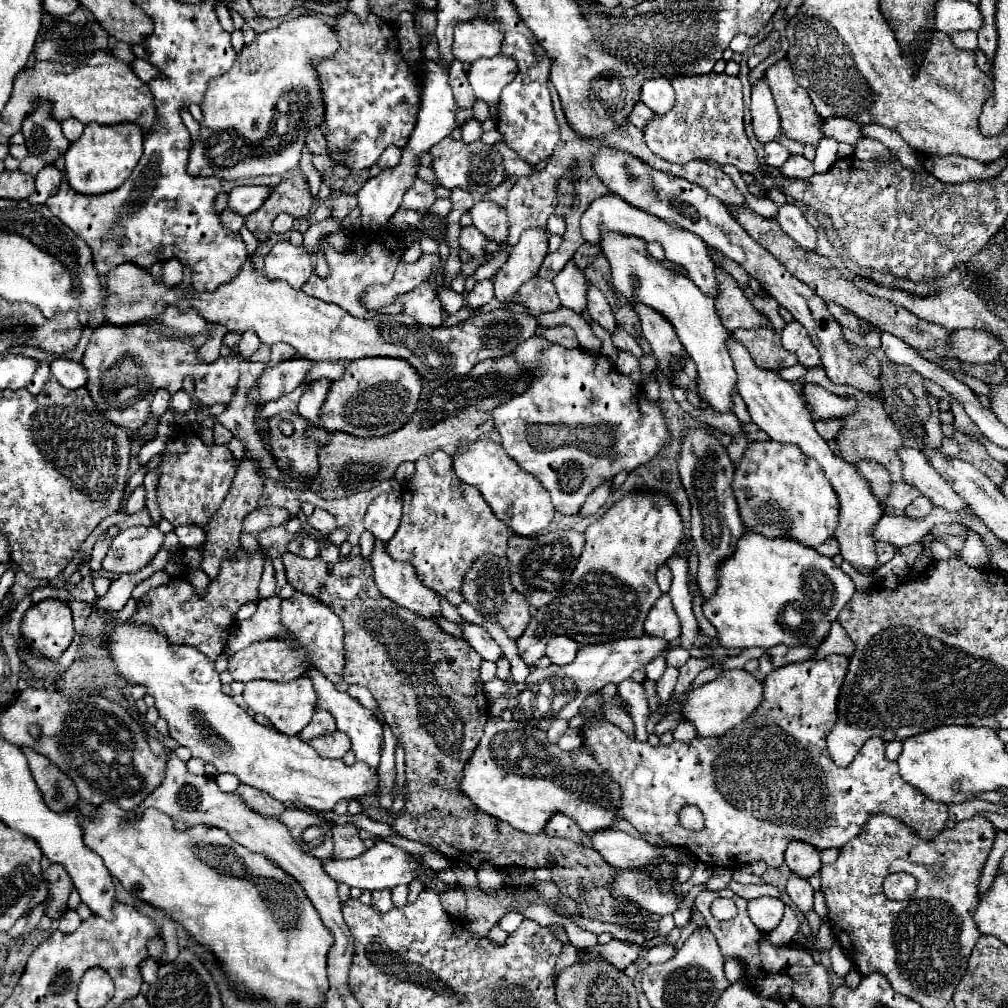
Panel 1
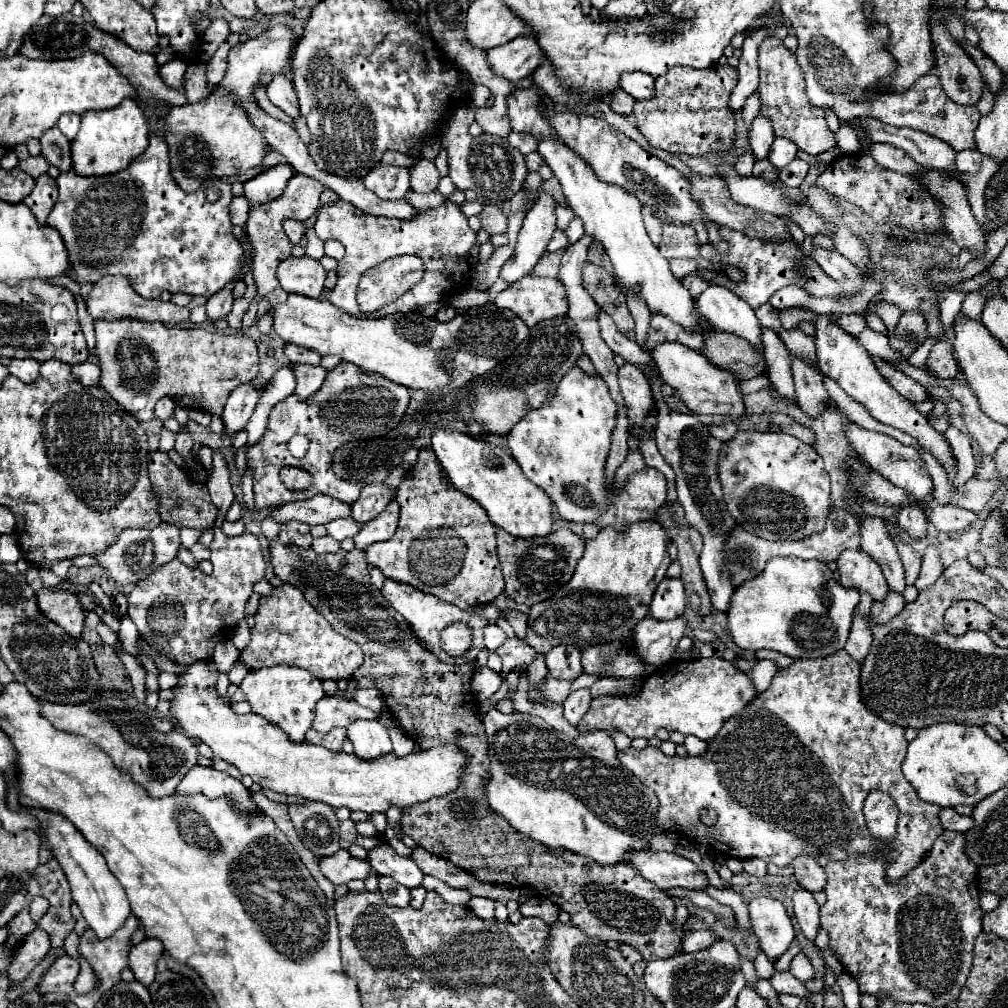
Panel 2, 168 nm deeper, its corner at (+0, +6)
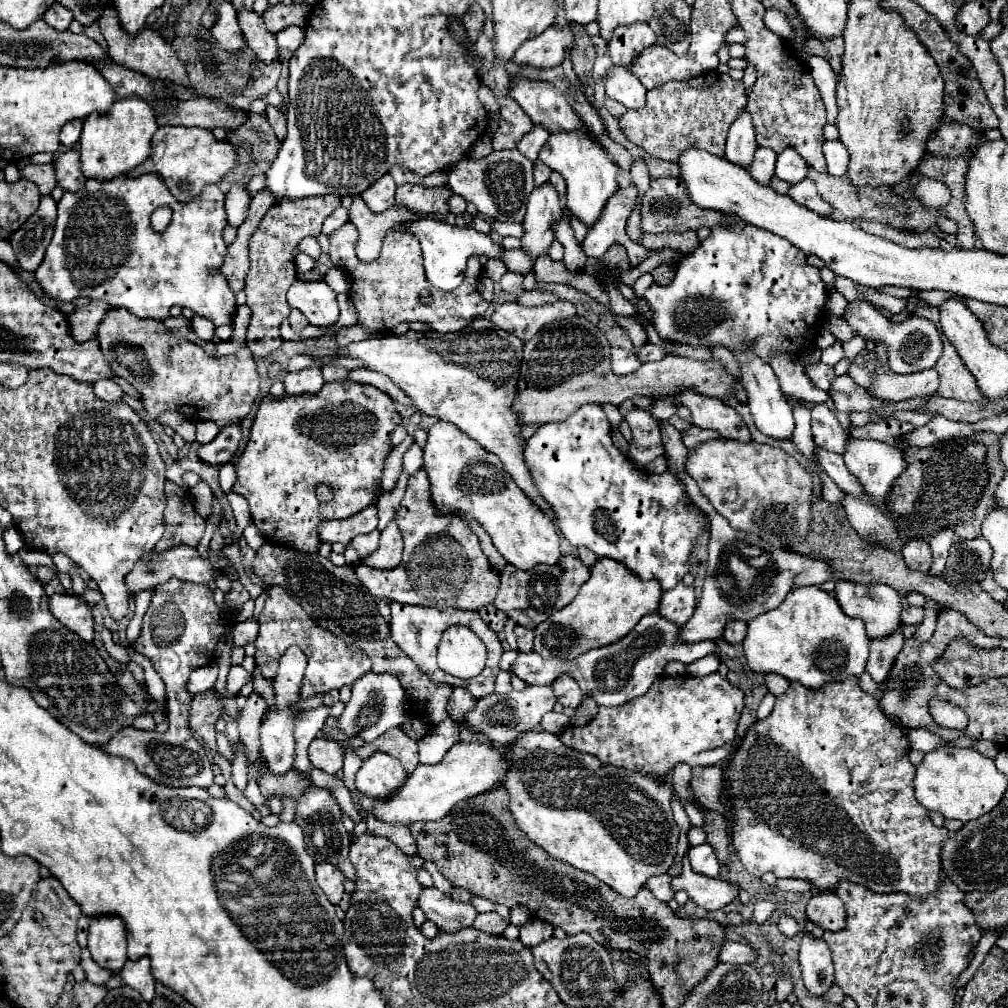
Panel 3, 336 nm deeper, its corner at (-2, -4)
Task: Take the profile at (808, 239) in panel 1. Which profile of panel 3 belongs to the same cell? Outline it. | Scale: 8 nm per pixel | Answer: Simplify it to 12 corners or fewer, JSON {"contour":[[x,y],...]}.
{"contour":[[856,300],[844,318],[888,346],[890,368],[912,374],[942,356],[936,326],[910,316],[892,324]]}

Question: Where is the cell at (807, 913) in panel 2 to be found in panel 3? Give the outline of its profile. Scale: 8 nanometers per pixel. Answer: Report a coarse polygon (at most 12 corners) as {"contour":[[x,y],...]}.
{"contour":[[804,932],[798,960],[806,990],[824,996],[834,984],[826,942]]}

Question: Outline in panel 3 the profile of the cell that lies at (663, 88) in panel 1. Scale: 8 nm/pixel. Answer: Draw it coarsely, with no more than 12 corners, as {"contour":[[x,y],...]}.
{"contour":[[626,68],[604,76],[606,94],[626,108],[646,104],[646,88]]}

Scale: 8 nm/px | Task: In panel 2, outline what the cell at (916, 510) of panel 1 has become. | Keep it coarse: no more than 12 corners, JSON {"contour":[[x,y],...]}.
{"contour":[[918,504],[900,508],[898,524],[922,538],[928,520]]}

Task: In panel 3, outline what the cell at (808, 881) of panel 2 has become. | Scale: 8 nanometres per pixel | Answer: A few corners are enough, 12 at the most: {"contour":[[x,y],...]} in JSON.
{"contour":[[824,890],[810,898],[806,918],[822,930],[838,932],[846,908]]}

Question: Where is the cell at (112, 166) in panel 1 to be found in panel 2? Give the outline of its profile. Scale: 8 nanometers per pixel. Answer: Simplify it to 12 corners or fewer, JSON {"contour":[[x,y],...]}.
{"contour":[[142,108],[84,112],[72,170],[106,176],[148,146]]}

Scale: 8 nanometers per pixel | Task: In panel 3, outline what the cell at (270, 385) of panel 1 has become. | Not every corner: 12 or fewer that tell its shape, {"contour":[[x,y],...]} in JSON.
{"contour":[[240,424],[224,426],[198,458],[210,466],[230,462],[240,444]]}

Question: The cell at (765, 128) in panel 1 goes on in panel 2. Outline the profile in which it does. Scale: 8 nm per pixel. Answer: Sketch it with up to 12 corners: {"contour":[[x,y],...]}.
{"contour":[[758,112],[750,126],[750,144],[758,160],[774,140],[772,122]]}

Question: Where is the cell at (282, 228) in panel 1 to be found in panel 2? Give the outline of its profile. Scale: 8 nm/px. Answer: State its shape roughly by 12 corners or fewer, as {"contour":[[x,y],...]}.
{"contour":[[284,220],[284,232],[292,244],[298,244],[306,228],[302,222]]}

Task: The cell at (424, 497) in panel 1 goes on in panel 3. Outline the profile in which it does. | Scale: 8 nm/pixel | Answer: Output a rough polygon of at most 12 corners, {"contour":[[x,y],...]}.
{"contour":[[424,470],[394,516],[394,570],[354,566],[376,598],[480,610],[498,574],[478,536],[430,500]]}

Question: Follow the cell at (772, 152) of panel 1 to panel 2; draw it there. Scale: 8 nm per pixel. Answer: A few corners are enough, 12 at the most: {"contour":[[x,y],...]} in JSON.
{"contour":[[776,138],[768,160],[774,168],[784,168],[796,158],[796,144]]}

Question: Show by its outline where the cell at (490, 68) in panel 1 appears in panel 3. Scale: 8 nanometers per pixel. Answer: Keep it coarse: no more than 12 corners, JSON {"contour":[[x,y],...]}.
{"contour":[[570,26],[526,40],[512,60],[552,68],[574,46]]}

